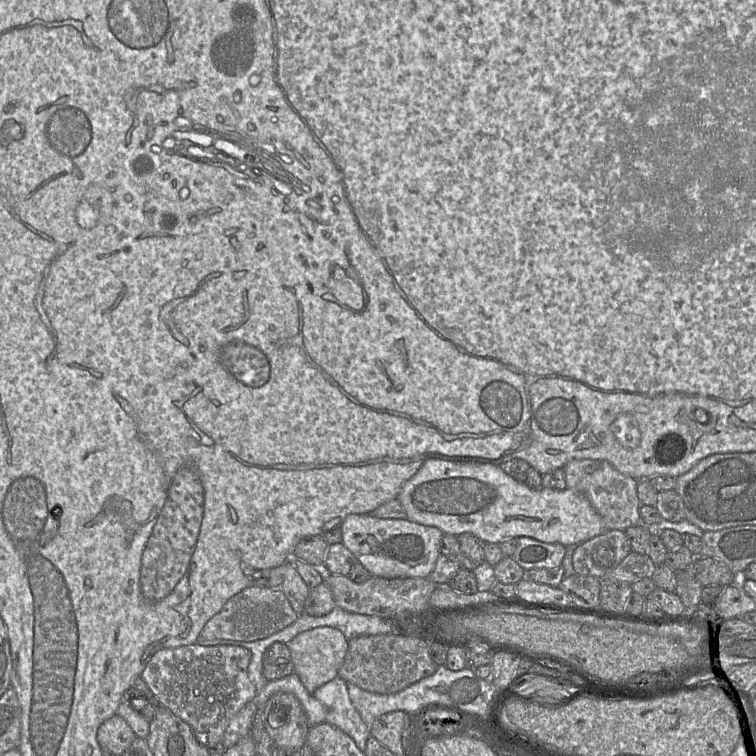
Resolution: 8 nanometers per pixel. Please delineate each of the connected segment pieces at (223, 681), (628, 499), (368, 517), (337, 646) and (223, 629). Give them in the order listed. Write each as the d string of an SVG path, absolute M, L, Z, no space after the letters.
M196 643L176 648L164 648L153 654L141 673L141 678L156 696L161 706L169 709L175 716L187 723L199 744L208 748L222 742L225 729L231 718L256 698L258 690L248 677L250 660L251 652L238 646L209 647Z
M573 459L564 467L566 487L584 496L603 520L606 530L625 530L641 523L637 496L638 480L616 470L609 462L597 459Z
M350 514L340 525L342 543L374 577L430 577L438 556L444 533L408 519L382 519L371 514Z
M319 627L298 634L286 644L290 650L294 673L309 694L312 695L316 689L338 677L338 671L348 651L348 642L340 630L332 627Z
M248 586L231 597L220 612L204 625L200 633L200 639L224 639L244 642L262 640L293 624L298 616L282 589Z

